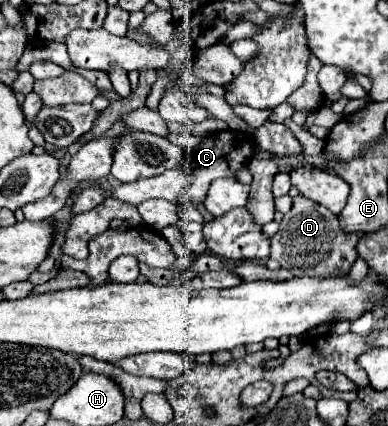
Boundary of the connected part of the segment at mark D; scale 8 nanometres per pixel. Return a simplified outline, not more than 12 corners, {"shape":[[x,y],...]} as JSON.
{"shape":[[294,197],[270,259],[298,277],[348,271],[358,235]]}

